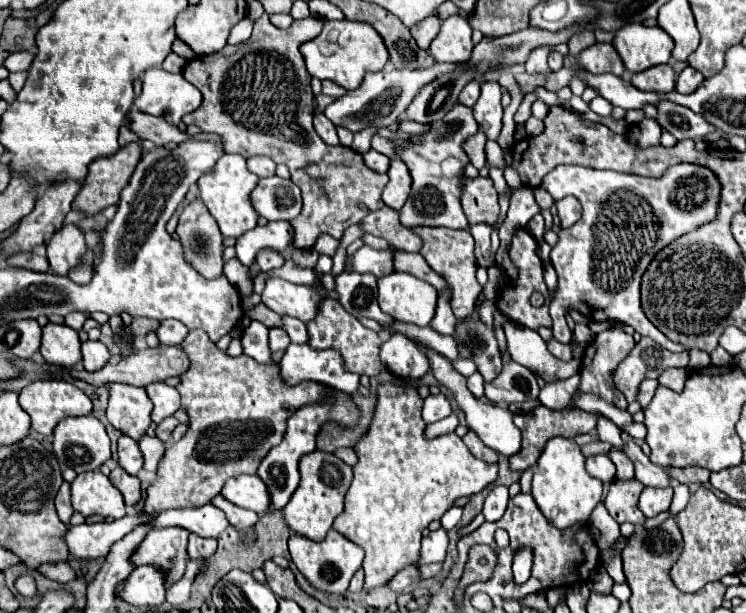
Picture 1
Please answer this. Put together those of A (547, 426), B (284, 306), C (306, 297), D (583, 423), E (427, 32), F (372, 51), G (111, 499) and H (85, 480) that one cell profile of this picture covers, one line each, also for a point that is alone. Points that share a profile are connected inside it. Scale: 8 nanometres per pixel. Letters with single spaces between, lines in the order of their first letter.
A D
B C
E
F
G H

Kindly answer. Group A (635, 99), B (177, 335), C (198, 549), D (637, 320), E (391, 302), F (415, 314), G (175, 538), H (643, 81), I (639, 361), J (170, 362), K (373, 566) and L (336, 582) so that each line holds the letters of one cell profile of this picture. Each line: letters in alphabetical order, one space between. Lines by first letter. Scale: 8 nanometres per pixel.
A
B
C
D
E F
G
H
I
J
K
L

